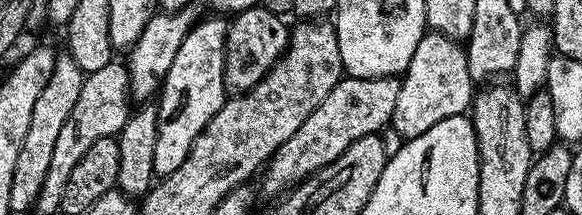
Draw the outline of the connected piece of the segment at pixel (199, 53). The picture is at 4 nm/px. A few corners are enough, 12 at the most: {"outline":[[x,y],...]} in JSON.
{"outline":[[226,19],[187,32],[160,83],[154,175],[227,101]]}

